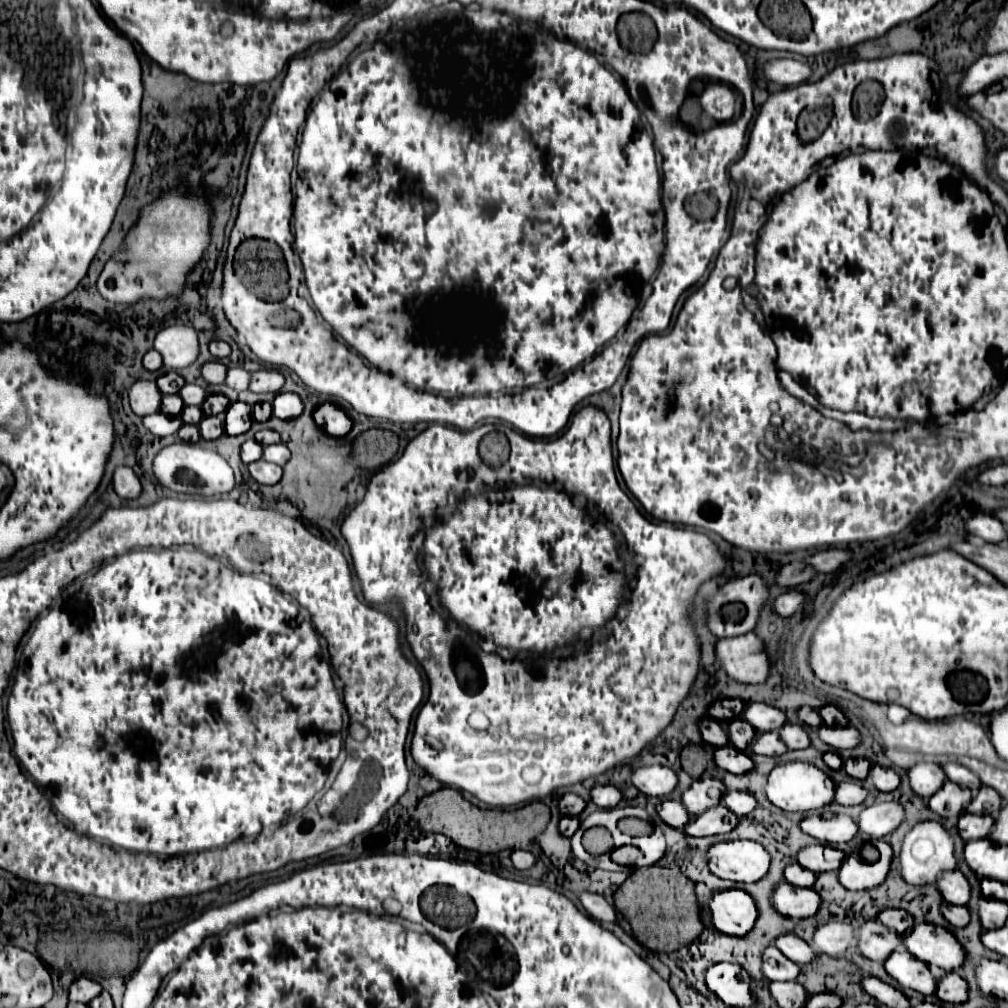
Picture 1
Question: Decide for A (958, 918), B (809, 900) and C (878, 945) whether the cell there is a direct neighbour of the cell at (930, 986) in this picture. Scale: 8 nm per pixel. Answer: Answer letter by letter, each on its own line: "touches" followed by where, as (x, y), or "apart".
A: apart
B: apart
C: touches (892, 953)

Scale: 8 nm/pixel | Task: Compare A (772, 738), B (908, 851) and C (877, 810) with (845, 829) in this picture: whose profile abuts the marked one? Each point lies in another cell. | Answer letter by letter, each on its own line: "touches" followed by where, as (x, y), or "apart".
A: apart
B: apart
C: touches (859, 827)

